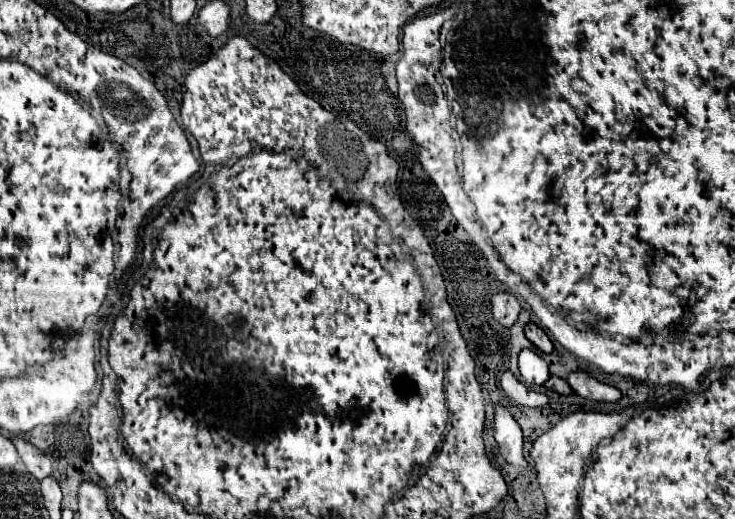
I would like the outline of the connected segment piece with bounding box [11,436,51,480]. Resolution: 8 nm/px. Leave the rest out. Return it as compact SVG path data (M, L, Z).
M13 436L11 442L15 444L21 460L23 460L25 466L27 466L27 470L29 470L37 480L43 480L43 478L51 476L51 460L49 460L43 452L39 452L33 444L29 444L27 440L23 440L23 438L19 438L19 436Z

